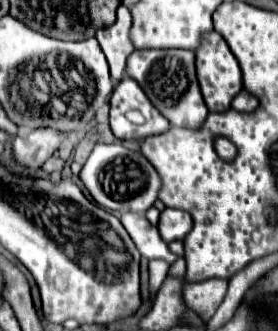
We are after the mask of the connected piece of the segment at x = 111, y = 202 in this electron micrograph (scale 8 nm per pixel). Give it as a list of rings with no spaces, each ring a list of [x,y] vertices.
[[[97,144],[87,158],[79,178],[95,202],[111,212],[145,214],[161,190],[161,178],[151,162],[139,150],[129,150],[121,144]]]

